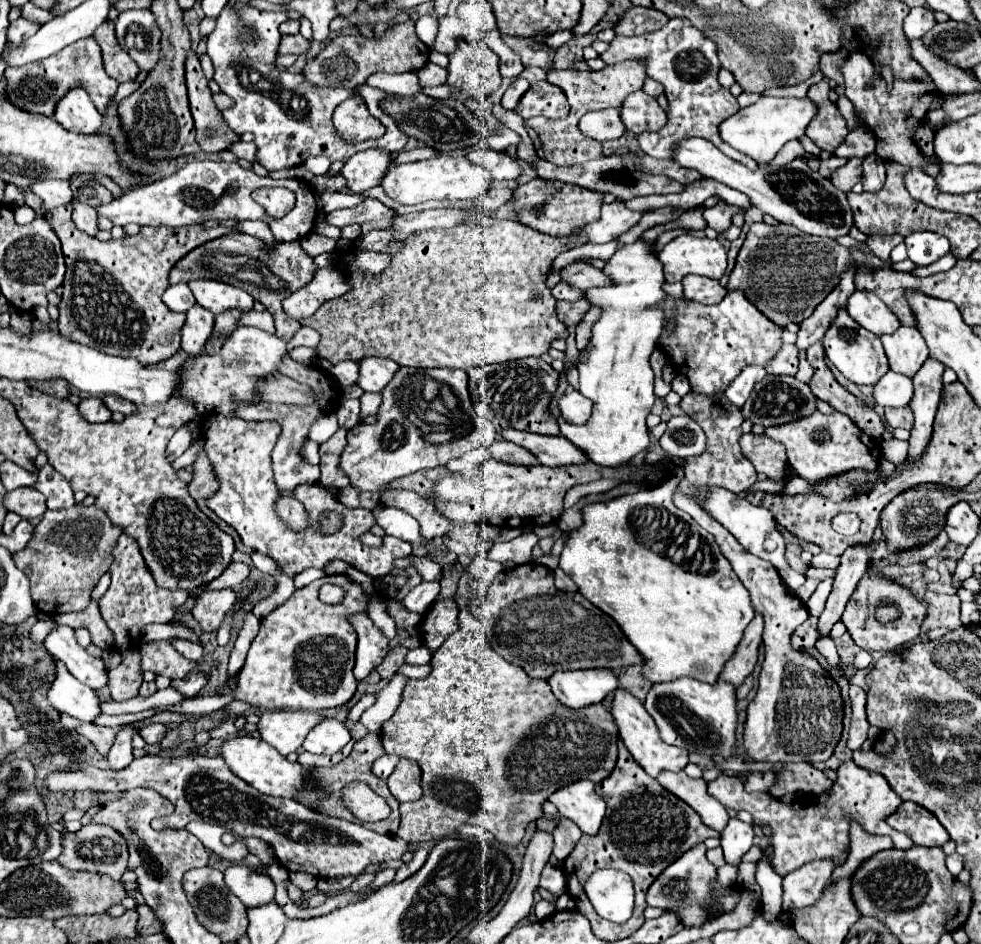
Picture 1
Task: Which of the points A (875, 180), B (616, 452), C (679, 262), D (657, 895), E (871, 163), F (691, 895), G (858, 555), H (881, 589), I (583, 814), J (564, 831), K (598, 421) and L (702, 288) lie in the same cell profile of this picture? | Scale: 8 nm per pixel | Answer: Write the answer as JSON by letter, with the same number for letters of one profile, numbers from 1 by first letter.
{"A":1,"B":2,"C":3,"D":4,"E":1,"F":4,"G":5,"H":6,"I":7,"J":8,"K":2,"L":9}

